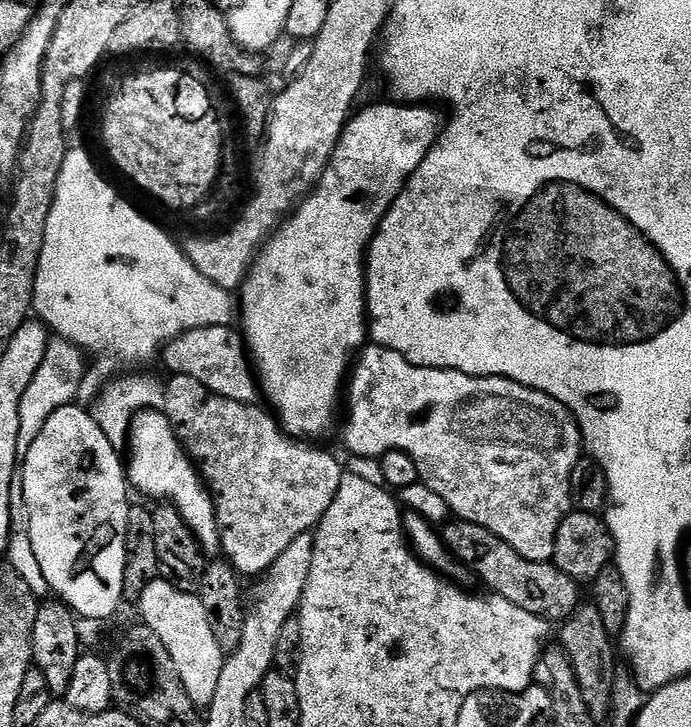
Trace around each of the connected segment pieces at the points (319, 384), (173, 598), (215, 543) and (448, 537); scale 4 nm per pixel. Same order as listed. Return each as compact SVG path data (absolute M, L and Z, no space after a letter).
M424 102L395 103L372 104L361 112L359 109L349 119L322 178L292 215L268 237L238 296L242 320L244 316L242 335L258 373L259 387L263 395L264 392L268 395L280 427L289 436L316 438L312 436L324 436L331 430L350 369L370 336L368 291L364 281L368 248L382 218L440 139L442 116L440 120L432 109L435 107Z
M157 578L140 595L139 619L162 640L162 645L170 652L190 701L200 710L206 710L210 702L214 702L214 693L218 691L218 678L222 675L226 655L219 648L218 639L207 618L206 607L199 595L192 593L191 596L188 592L191 591L177 586L171 579Z
M143 411L137 413L132 420L130 439L126 445L126 471L133 489L136 488L144 496L153 496L156 502L172 505L182 514L185 522L190 526L193 534L198 538L200 545L209 557L216 558L221 555L220 526L216 517L216 507L212 501L212 493L207 484L200 479L200 473L196 471L196 465L192 463L188 453L185 452L180 439L176 437L176 430L172 427L168 417L163 411Z
M458 519L451 523L442 528L444 544L463 567L465 564L488 587L485 589L491 595L506 598L506 602L514 602L514 606L549 622L563 622L580 607L581 585L574 578L562 574L555 564L530 562L530 558L522 558L510 542L502 542L502 538L498 538L498 534L490 534L486 526Z

